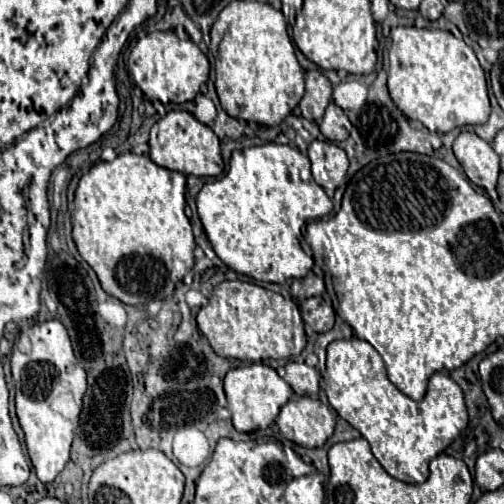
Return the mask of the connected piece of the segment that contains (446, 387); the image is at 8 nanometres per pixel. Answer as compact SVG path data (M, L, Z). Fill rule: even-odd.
M345 339L333 341L326 352L326 369L322 375L325 382L325 393L329 405L337 411L341 419L353 425L371 445L375 459L383 465L383 469L403 481L403 483L423 483L429 477L429 461L437 457L447 445L468 425L468 412L463 401L461 387L445 373L435 373L428 381L427 395L423 401L413 401L403 395L385 373L385 363L381 355L363 339Z

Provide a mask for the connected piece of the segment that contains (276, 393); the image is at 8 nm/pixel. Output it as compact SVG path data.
M254 362L249 367L231 369L223 381L225 395L227 395L227 409L231 411L233 427L241 433L267 429L275 423L281 407L293 399L293 389L277 375L275 369L263 365L263 362Z

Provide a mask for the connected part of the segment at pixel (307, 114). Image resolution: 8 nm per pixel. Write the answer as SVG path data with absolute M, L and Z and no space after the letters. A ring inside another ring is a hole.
M307 71L305 75L305 95L299 103L301 115L309 121L319 123L323 119L323 113L327 105L333 99L333 87L331 81L321 71Z

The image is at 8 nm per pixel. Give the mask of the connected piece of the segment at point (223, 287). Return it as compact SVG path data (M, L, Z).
M247 281L219 283L209 303L197 313L197 325L217 355L241 361L287 359L299 355L307 345L303 319L295 301L287 301L279 293Z

